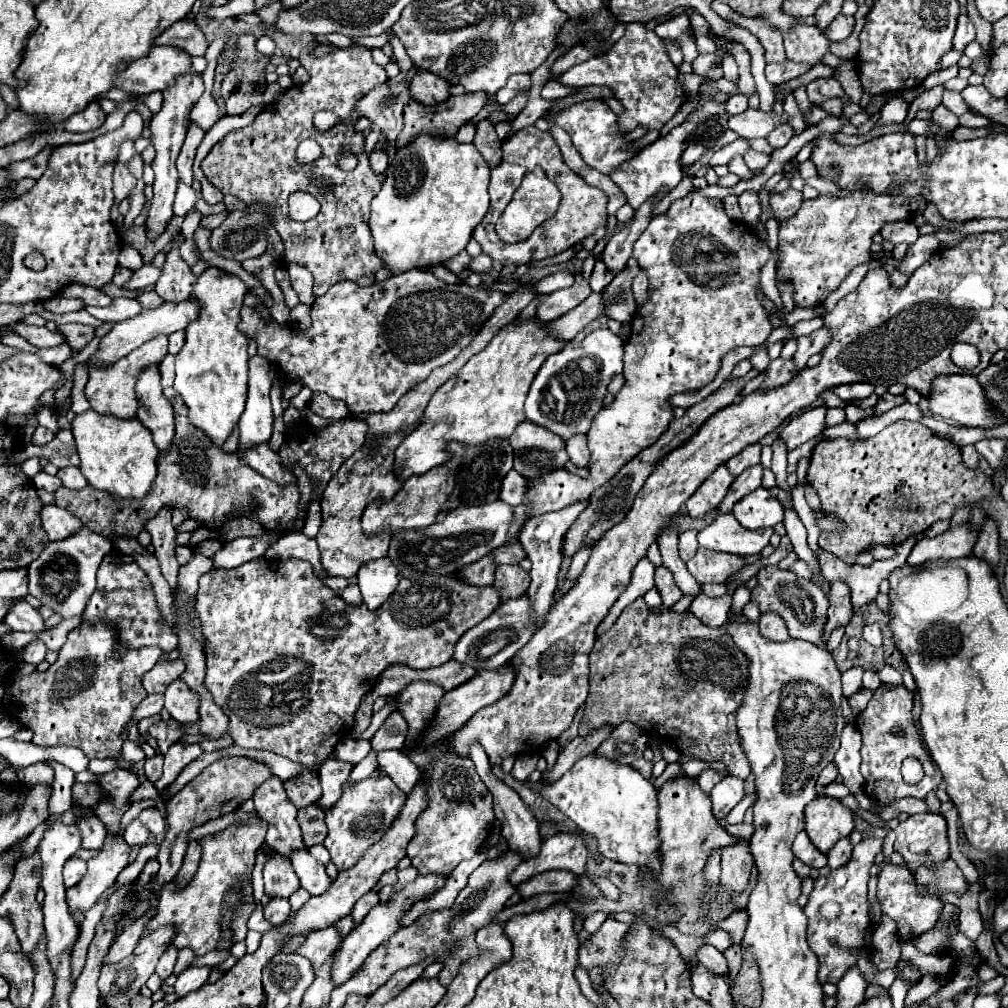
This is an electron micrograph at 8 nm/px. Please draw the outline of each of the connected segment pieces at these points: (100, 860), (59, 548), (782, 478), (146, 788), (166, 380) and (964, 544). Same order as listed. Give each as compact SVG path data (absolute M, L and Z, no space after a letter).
M107 839L103 851L87 861L85 877L67 889L67 905L71 913L85 913L97 905L99 897L115 883L119 871L127 867L129 845L125 841Z
M81 525L71 537L65 537L61 541L51 541L41 555L31 561L27 567L29 577L29 595L37 597L43 605L53 609L53 613L61 615L61 619L71 619L75 615L81 615L89 597L95 589L95 573L103 559L103 555L111 553L113 545L109 539L85 529Z
M777 441L773 443L773 465L771 465L771 471L775 473L775 479L777 479L779 489L783 489L791 497L793 487L787 485L787 451Z
M145 780L140 786L131 794L130 801L137 802L143 799L154 799L156 801L156 807L161 811L161 813L166 816L167 811L165 809L165 802L162 797L159 795L160 793L156 790L154 785Z
M165 355L165 359L159 363L159 373L161 373L161 385L163 387L169 387L169 385L173 385L173 379L175 379L175 369L173 369L173 365L175 365L175 357L173 355Z
M959 525L959 527L949 527L943 535L933 537L933 539L921 539L911 555L907 557L907 565L919 567L925 565L927 561L949 561L949 559L959 559L971 555L971 549L977 541L977 533L969 529L969 525Z

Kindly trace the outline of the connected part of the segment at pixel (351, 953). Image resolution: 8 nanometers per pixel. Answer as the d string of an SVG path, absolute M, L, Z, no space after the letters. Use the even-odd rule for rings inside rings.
M419 875L419 877L417 877L413 883L409 883L403 891L399 891L397 895L393 895L387 905L375 905L375 907L367 913L365 921L363 921L359 927L355 927L353 933L349 933L349 937L345 937L345 939L341 941L341 947L339 947L339 951L335 953L335 961L333 961L333 969L331 969L331 981L333 981L333 985L335 985L335 987L343 985L343 983L363 965L363 961L367 959L367 955L369 955L373 949L377 949L383 941L387 941L387 939L401 927L399 919L401 919L401 915L411 907L411 903L415 903L417 899L421 899L425 893L435 893L435 891L443 889L443 887L445 887L445 879L447 879L447 875Z

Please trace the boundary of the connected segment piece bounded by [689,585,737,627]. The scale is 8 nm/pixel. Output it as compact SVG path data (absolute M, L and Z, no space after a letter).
M729 585L727 587L729 593L721 599L713 599L713 597L707 597L705 593L699 593L695 597L695 601L691 603L691 611L703 621L703 623L709 623L713 627L719 627L723 625L723 621L727 621L729 617L729 607L731 607L731 595L733 591L737 589L735 585Z

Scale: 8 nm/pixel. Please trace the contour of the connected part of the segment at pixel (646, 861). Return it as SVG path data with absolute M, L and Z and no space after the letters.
M591 753L583 757L549 787L539 787L539 793L559 807L581 831L593 835L601 855L621 863L647 865L659 869L659 837L657 837L657 791L631 765L619 765L615 759Z

